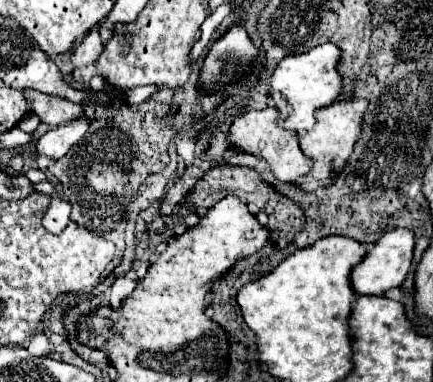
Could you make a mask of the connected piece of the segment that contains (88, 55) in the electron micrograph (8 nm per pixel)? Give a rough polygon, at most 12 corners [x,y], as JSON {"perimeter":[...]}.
{"perimeter":[[98,26],[72,52],[72,64],[88,66],[100,56]]}

